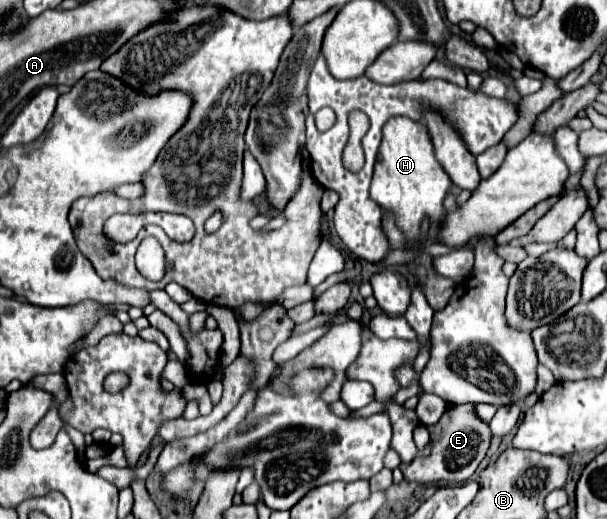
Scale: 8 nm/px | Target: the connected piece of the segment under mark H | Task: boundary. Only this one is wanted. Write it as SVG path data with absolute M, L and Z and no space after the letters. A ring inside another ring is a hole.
M393 117L383 125L383 141L375 161L375 173L371 181L371 197L381 205L383 211L393 211L397 227L409 237L411 249L419 249L421 221L427 215L431 219L429 239L433 241L439 223L445 217L443 199L449 193L451 179L439 167L433 155L433 143L427 127L421 121L409 117Z

